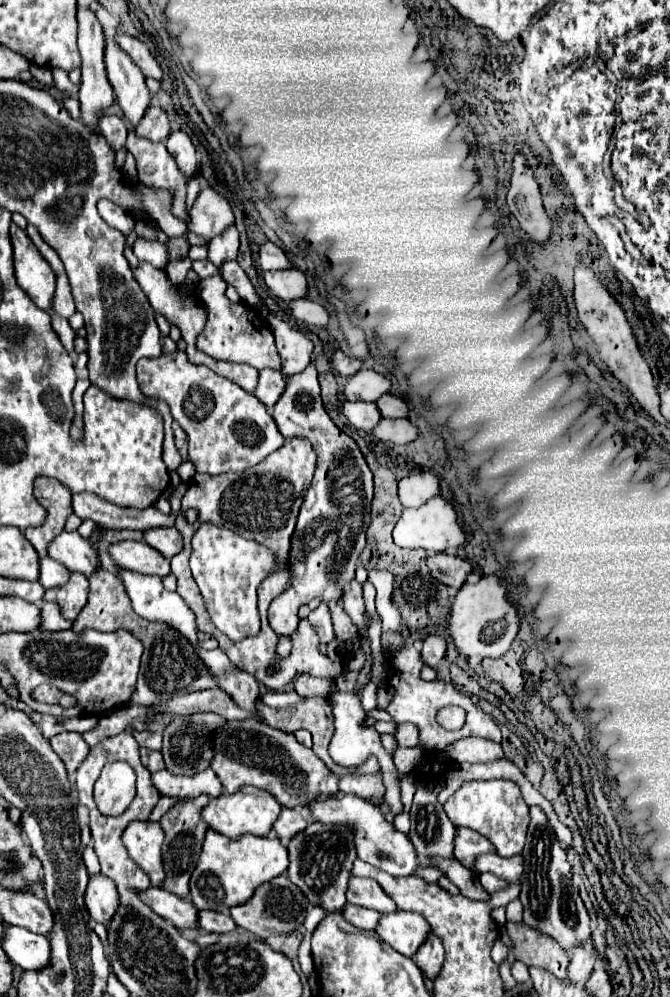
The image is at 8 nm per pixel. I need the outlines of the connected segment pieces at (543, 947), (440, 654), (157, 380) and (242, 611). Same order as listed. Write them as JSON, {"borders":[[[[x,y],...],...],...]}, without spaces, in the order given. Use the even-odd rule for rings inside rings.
{"borders":[[[[507,921],[505,929],[515,943],[515,955],[519,961],[523,961],[525,965],[543,967],[555,973],[559,979],[567,975],[569,957],[561,945],[555,945],[555,941],[551,941],[551,937],[543,937],[543,933],[535,933],[535,929],[531,929],[529,925],[513,921]]],[[[439,635],[427,637],[423,641],[423,651],[421,651],[425,665],[435,669],[439,665],[439,661],[445,657],[445,649],[447,649],[447,643],[445,643],[443,637],[439,637]]],[[[183,351],[163,353],[157,359],[141,359],[137,363],[137,381],[145,395],[159,397],[169,403],[173,419],[189,435],[189,459],[195,465],[197,473],[215,473],[217,475],[225,471],[245,471],[261,463],[267,455],[271,455],[285,443],[285,437],[279,433],[273,417],[267,413],[265,405],[259,399],[243,391],[233,381],[219,377],[211,369],[203,365],[193,365]]],[[[201,523],[191,541],[191,571],[197,581],[205,607],[219,631],[229,639],[240,641],[259,633],[259,611],[257,611],[257,587],[275,569],[275,551],[257,541],[249,541],[231,529],[215,523]]]]}

